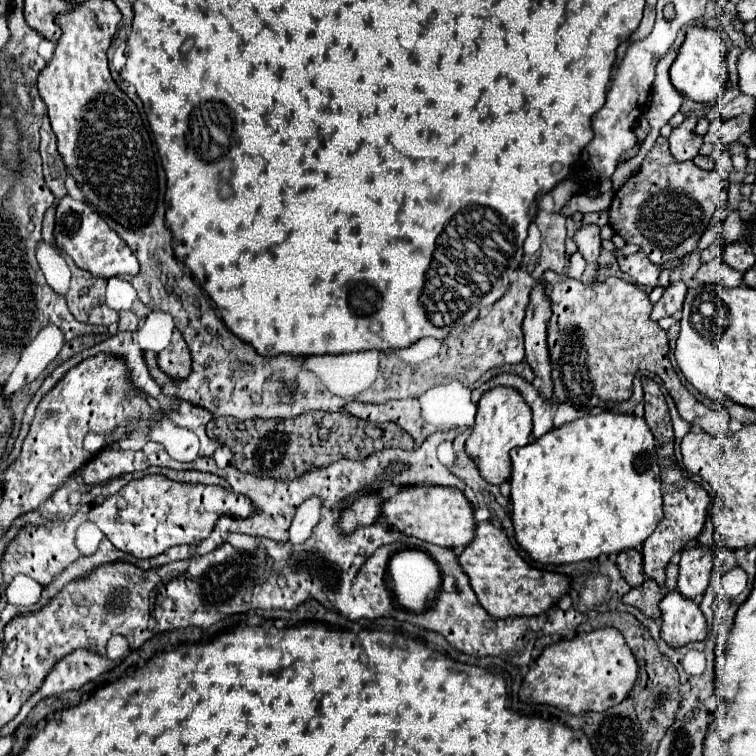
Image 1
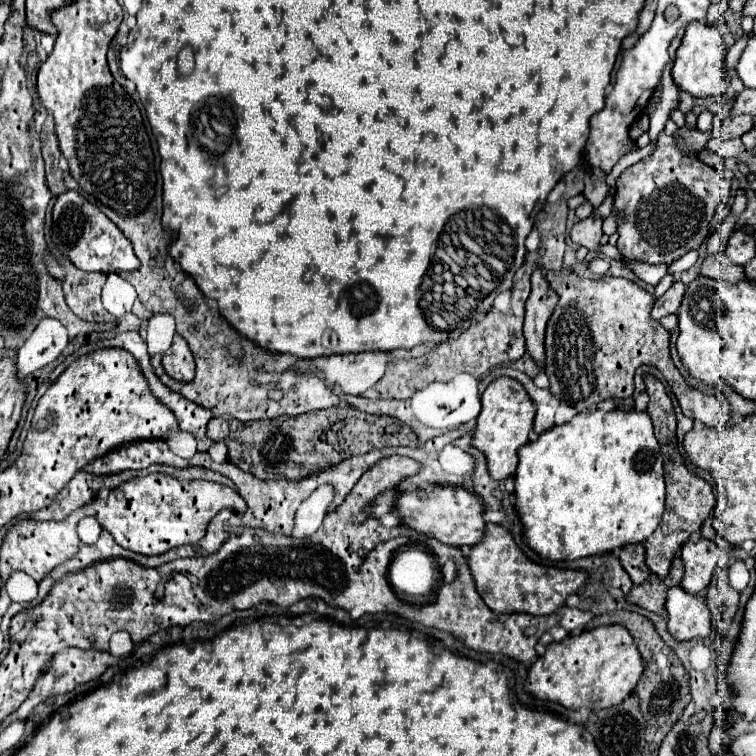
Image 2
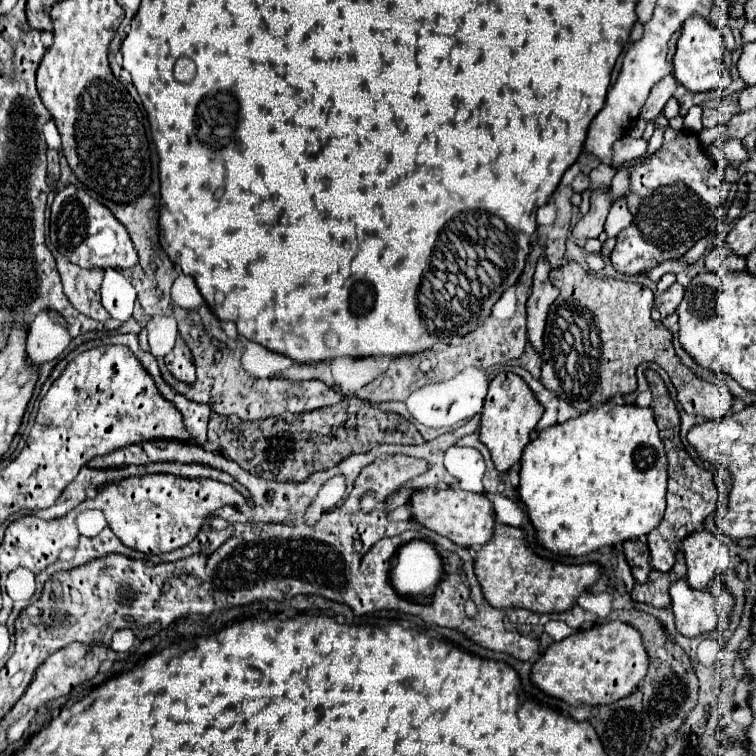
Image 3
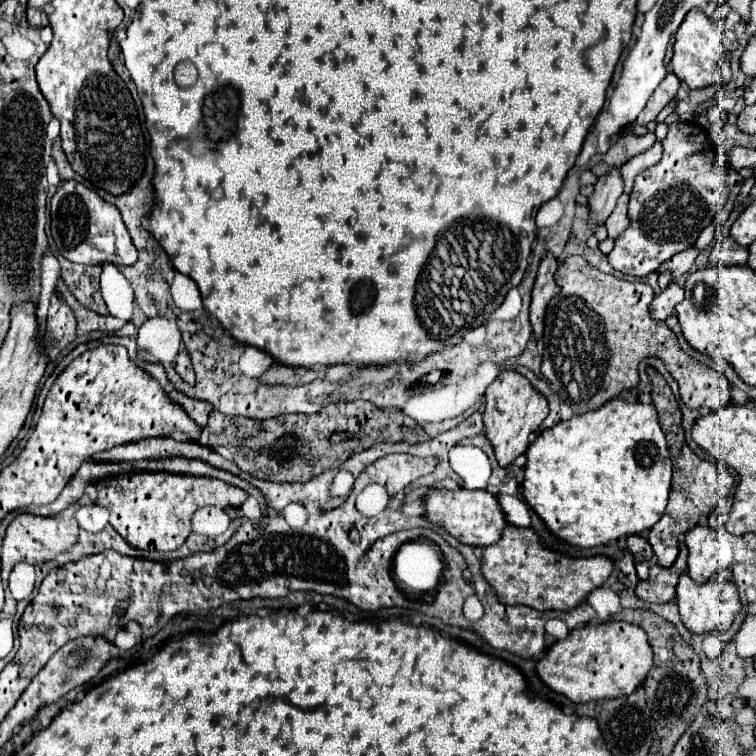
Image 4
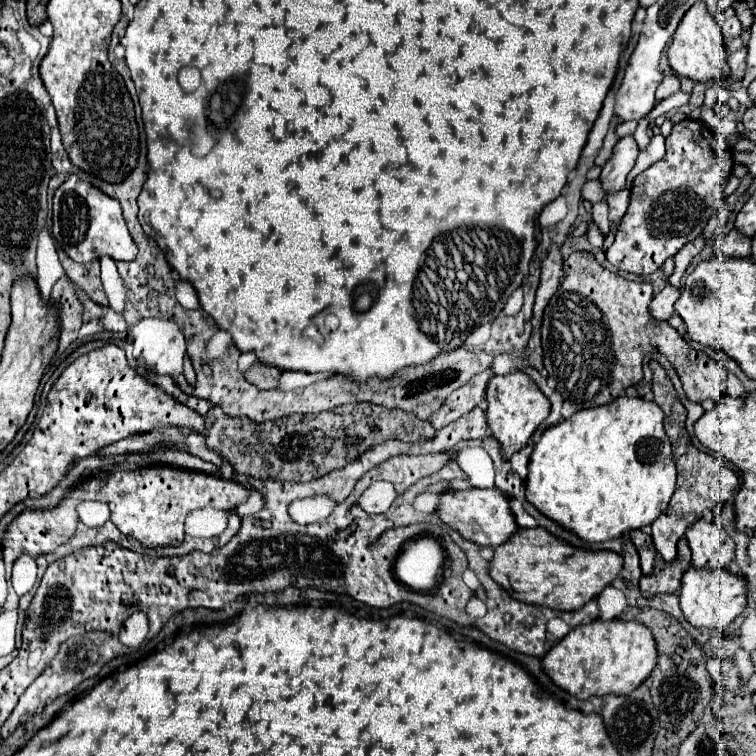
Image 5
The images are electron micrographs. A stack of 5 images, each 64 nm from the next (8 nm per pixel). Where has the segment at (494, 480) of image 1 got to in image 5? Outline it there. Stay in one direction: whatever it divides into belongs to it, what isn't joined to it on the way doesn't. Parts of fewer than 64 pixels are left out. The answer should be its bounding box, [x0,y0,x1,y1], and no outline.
[486,372,550,456]

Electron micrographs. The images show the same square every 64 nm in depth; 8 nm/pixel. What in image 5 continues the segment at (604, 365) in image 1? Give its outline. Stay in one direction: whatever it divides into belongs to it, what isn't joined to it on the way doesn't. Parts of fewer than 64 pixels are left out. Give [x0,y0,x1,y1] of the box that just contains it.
[542,252,726,410]

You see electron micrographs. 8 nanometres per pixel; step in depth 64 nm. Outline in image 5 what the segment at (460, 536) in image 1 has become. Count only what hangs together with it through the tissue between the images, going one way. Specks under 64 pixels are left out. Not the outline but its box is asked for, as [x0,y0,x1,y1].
[436,488,520,546]

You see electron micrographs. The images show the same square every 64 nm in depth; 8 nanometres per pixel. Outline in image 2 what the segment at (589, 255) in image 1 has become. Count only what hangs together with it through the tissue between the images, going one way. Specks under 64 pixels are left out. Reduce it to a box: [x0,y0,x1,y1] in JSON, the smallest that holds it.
[570,214,602,250]

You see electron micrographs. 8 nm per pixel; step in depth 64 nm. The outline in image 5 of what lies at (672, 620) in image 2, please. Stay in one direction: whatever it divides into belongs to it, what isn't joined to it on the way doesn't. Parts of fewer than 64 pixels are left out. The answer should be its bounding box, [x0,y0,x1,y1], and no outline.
[680,568,748,632]

